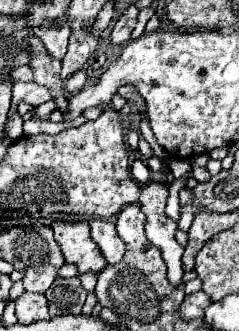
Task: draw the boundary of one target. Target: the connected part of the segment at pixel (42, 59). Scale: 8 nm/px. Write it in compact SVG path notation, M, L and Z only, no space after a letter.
M34 36L32 38L32 64L36 72L36 84L44 86L52 92L52 100L57 104L61 113L68 110L68 100L65 97L65 81L60 77L61 62L48 56L44 44Z

